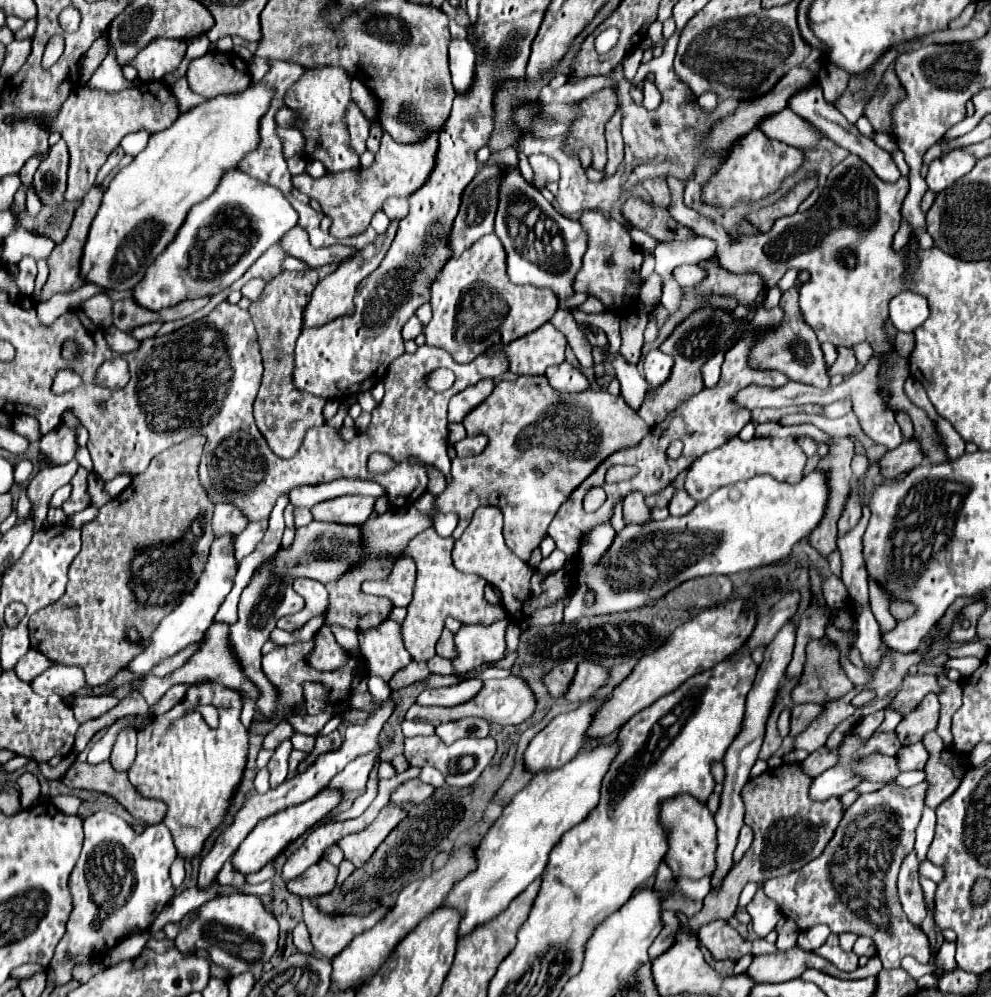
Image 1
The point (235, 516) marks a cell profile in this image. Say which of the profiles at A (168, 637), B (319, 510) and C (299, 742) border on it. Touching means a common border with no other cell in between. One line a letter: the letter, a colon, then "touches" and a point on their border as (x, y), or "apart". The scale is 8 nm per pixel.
A: touches (226, 533)
B: apart
C: apart

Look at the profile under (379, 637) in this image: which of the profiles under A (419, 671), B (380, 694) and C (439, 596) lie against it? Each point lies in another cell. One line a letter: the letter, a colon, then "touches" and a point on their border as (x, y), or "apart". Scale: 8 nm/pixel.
A: touches (399, 670)
B: touches (379, 677)
C: touches (404, 644)

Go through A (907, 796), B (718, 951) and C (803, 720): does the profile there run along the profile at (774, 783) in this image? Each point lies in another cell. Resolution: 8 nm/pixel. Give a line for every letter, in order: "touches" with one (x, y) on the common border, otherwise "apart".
A: touches (813, 859)
B: touches (708, 923)
C: apart

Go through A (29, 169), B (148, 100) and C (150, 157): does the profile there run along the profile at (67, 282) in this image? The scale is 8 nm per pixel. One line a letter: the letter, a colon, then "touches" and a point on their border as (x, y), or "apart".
A: apart
B: touches (87, 191)
C: touches (86, 239)

